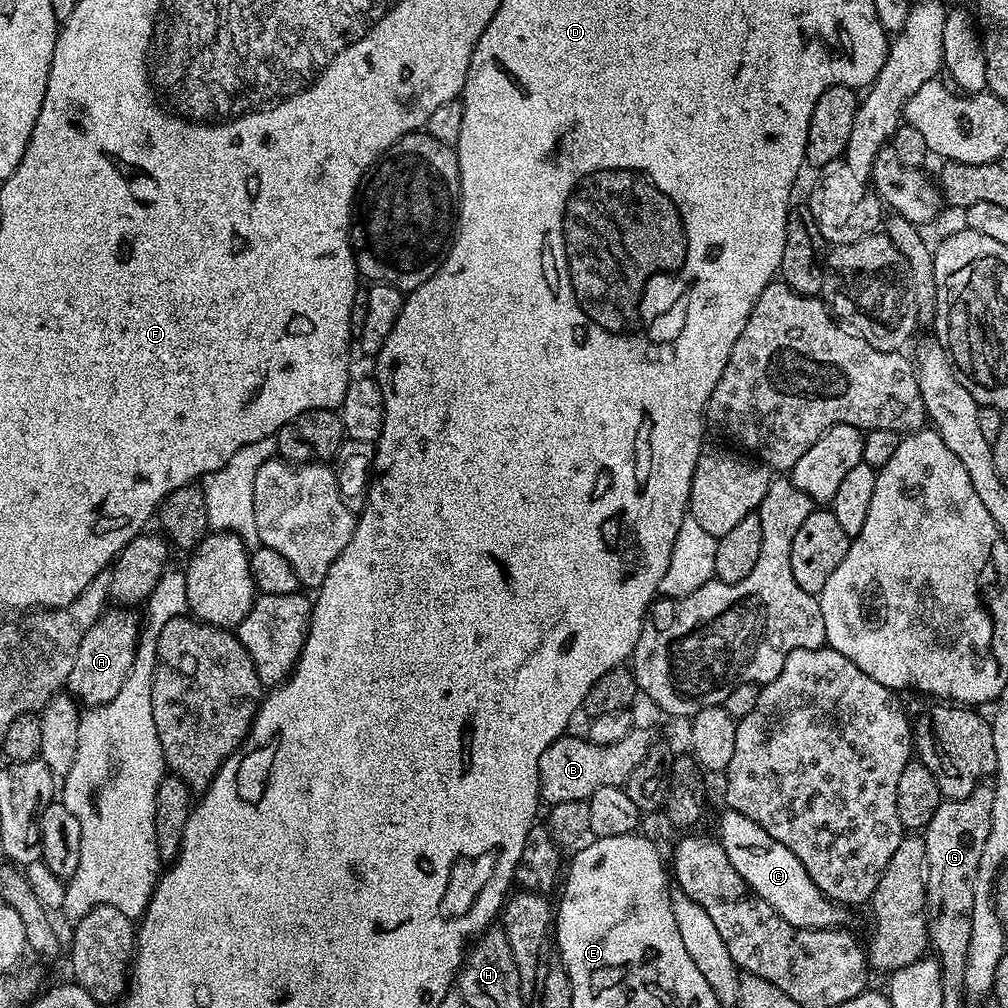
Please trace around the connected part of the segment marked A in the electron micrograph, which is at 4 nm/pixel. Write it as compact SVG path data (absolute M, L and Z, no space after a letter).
M116 606L113 609L113 612L111 610L105 611L99 622L94 626L90 626L86 638L82 638L82 646L78 646L78 658L74 658L74 670L67 682L67 687L72 688L71 693L75 696L75 699L81 705L89 704L92 710L99 709L101 704L108 704L120 693L126 678L132 672L136 658L136 647L140 644L142 635L142 620L141 617L139 620L132 613L135 611L124 606Z

